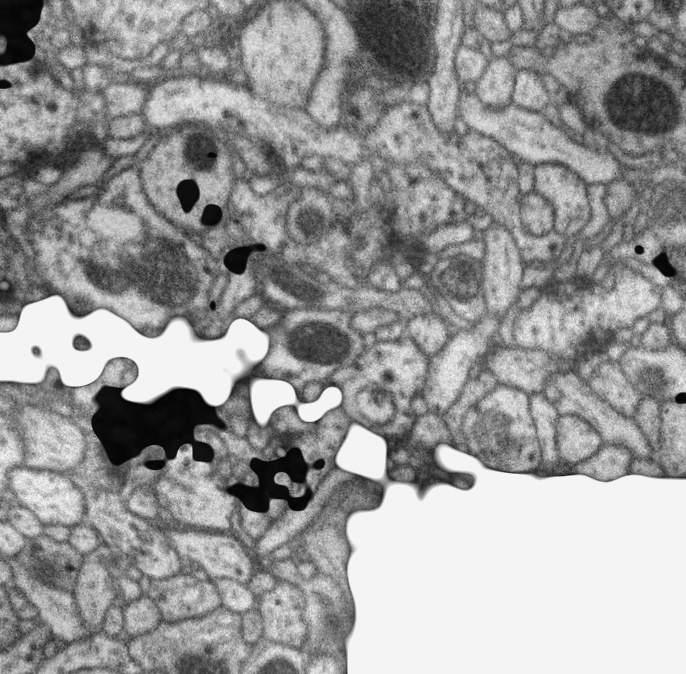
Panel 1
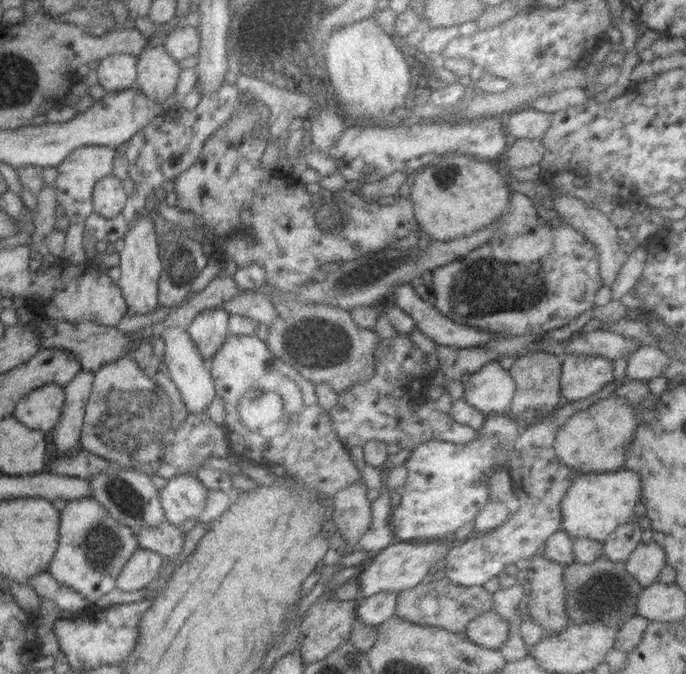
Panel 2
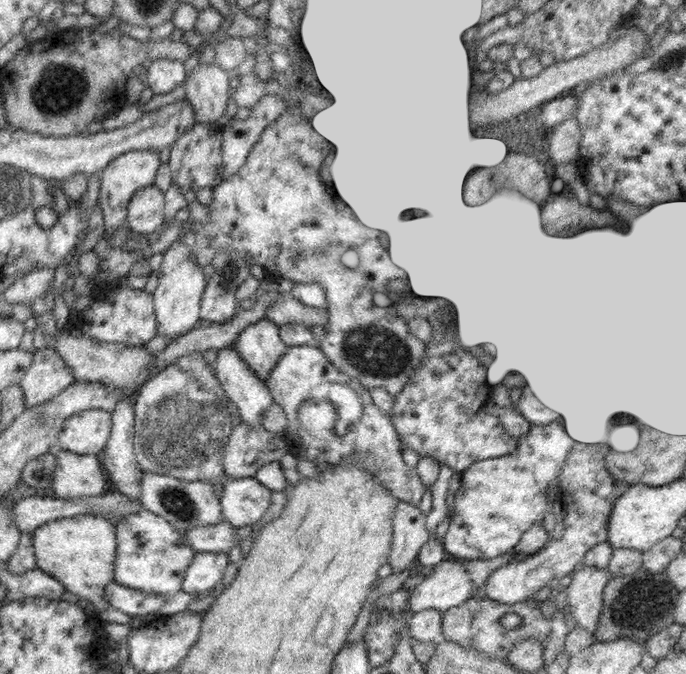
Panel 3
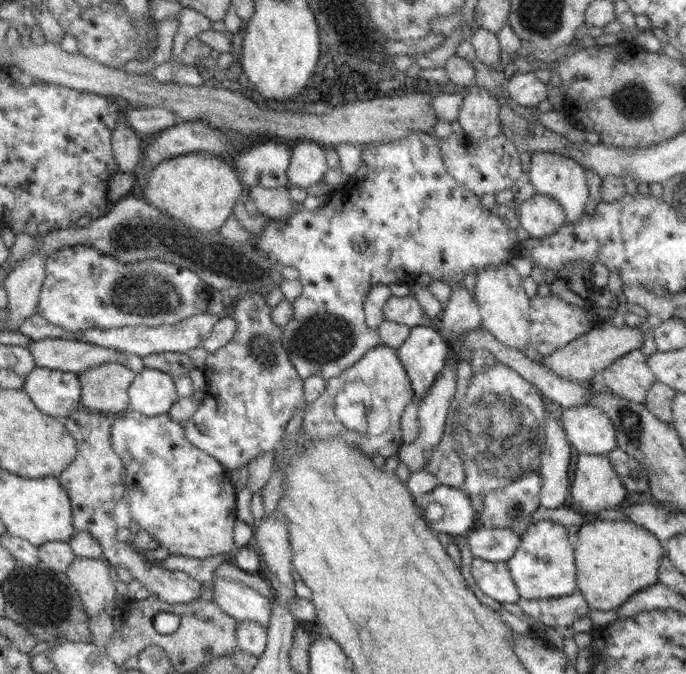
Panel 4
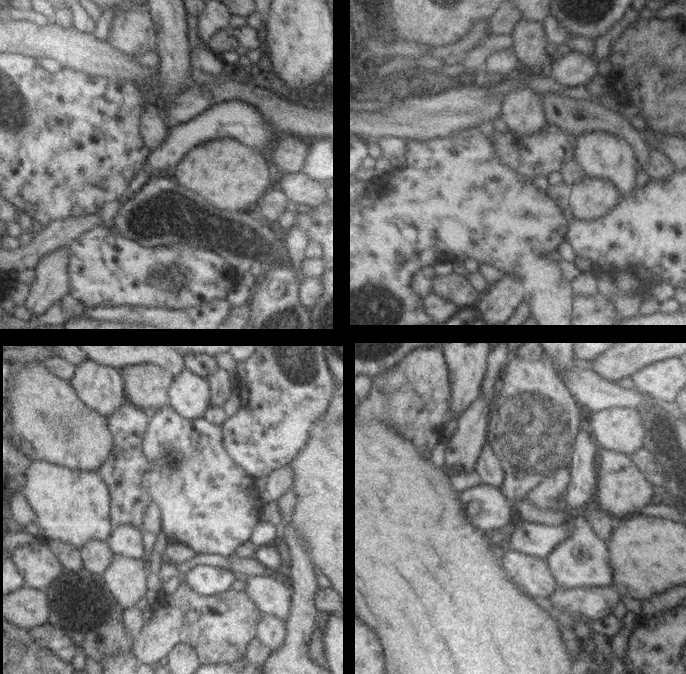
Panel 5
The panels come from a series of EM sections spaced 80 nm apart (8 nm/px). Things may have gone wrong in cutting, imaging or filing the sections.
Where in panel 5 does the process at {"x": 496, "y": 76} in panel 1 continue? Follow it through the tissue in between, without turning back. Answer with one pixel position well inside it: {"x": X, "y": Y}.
{"x": 521, "y": 109}

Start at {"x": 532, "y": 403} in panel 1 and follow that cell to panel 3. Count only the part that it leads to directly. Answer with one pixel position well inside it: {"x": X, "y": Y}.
{"x": 120, "y": 459}

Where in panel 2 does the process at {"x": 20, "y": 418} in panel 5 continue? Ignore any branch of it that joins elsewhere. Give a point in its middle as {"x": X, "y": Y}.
{"x": 595, "y": 440}

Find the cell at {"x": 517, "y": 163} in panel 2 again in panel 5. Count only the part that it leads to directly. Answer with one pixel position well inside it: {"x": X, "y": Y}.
{"x": 154, "y": 131}

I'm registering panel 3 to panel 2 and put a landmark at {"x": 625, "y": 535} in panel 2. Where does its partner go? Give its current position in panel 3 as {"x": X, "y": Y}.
{"x": 665, "y": 546}

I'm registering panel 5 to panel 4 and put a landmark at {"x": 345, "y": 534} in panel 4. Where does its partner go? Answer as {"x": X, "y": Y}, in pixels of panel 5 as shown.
{"x": 382, "y": 530}

